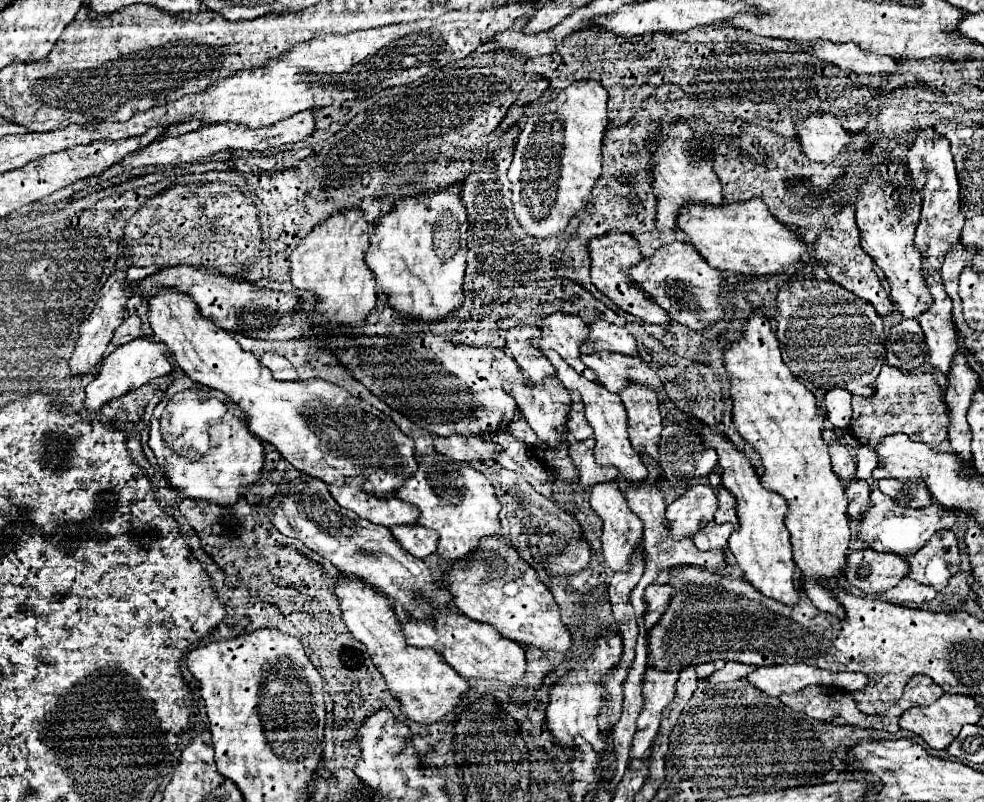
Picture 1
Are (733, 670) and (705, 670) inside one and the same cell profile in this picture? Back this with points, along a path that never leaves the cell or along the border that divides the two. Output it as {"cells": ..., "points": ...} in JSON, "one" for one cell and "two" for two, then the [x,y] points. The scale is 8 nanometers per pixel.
{"cells":"two","points":[[708,679],[714,672],[717,672],[720,668],[723,668],[726,665],[726,661]]}

